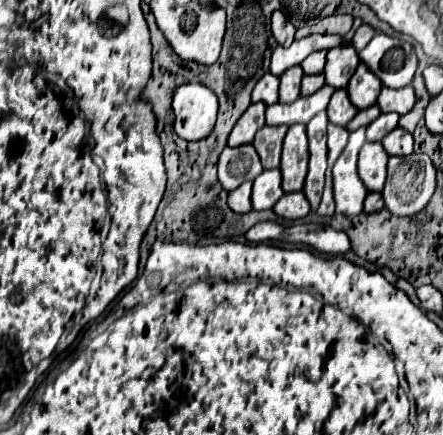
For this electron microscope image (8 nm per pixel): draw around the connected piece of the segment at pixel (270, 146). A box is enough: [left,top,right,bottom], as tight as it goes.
[254,126,288,168]

